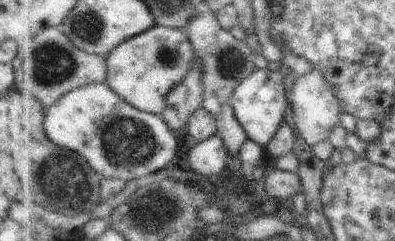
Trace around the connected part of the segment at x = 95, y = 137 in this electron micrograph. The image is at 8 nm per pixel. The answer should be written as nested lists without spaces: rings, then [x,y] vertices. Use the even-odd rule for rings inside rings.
[[[109,83],[71,90],[46,112],[46,129],[55,144],[83,154],[107,179],[143,180],[165,170],[179,154],[179,140],[164,115],[139,110]]]

